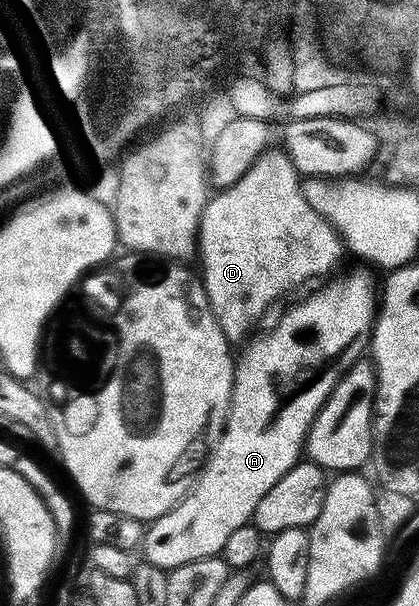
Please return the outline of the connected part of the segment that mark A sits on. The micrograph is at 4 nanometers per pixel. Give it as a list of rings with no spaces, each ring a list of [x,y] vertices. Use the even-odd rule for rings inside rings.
[[[352,272],[341,280],[332,278],[325,288],[309,294],[284,312],[284,317],[265,336],[257,335],[243,345],[244,353],[238,356],[232,374],[232,397],[228,407],[228,420],[224,431],[215,441],[204,467],[195,477],[188,493],[175,508],[162,514],[147,525],[142,545],[143,559],[155,568],[171,570],[198,558],[221,555],[226,538],[238,530],[238,526],[249,523],[254,506],[262,494],[296,464],[301,463],[305,451],[304,440],[320,407],[329,398],[331,391],[344,372],[365,355],[370,344],[372,329],[378,311],[378,288],[364,272]]]

